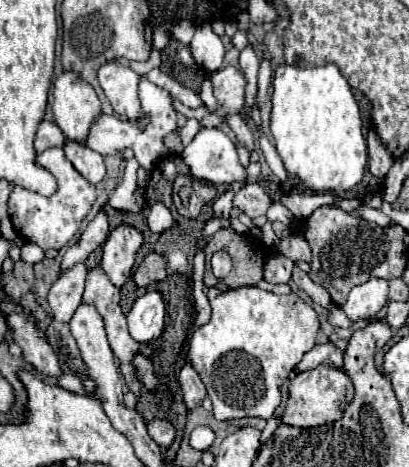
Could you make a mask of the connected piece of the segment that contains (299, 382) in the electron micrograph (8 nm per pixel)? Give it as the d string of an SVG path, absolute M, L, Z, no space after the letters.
M317 366L313 370L297 374L289 382L289 396L281 412L281 420L289 426L297 428L311 428L311 426L321 426L329 424L341 418L345 406L353 400L353 384L347 372L333 368L333 366Z

